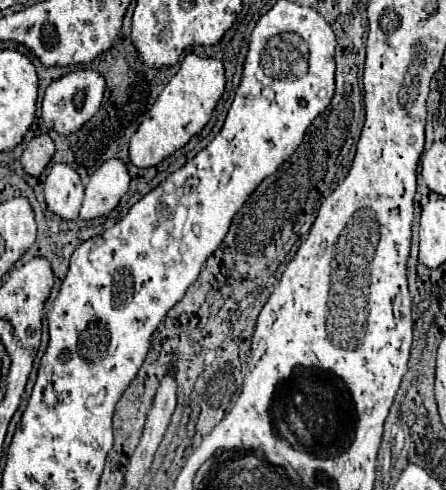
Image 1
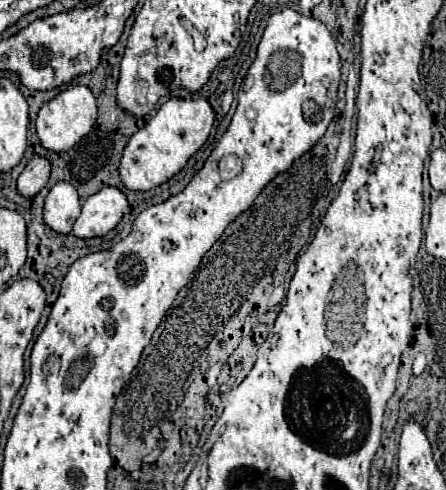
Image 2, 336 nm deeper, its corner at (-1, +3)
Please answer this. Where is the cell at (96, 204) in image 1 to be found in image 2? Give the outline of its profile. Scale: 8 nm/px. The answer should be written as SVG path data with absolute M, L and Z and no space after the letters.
M116 186L100 188L84 202L72 234L78 238L104 236L120 222L126 210L128 210L128 200L124 192L120 192Z

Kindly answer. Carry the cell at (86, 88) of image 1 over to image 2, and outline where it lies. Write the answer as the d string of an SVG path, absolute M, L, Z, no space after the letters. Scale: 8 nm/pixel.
M70 84L66 90L62 90L58 96L54 96L50 102L46 102L38 116L36 116L36 132L44 148L62 152L66 148L72 148L80 140L80 132L90 132L96 120L96 98L84 84Z

